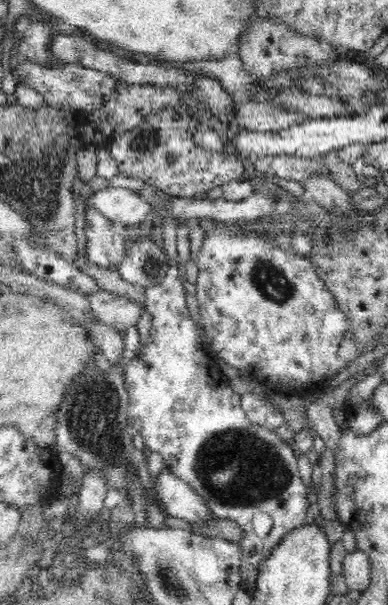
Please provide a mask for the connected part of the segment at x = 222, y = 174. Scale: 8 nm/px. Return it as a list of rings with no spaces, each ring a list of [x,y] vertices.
[[[185,105],[180,109],[168,109],[158,115],[151,115],[139,126],[118,135],[108,147],[117,163],[117,173],[123,176],[141,179],[152,187],[171,196],[193,197],[200,193],[209,194],[215,186],[223,186],[230,181],[246,176],[244,162],[236,157],[228,157],[225,153],[213,153],[197,147],[189,134],[193,128],[193,121],[186,116]]]

